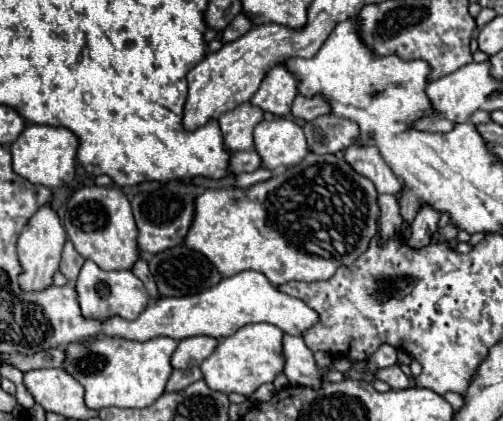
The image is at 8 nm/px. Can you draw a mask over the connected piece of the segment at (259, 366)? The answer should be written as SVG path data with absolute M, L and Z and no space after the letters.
M248 324L240 328L236 334L222 338L218 348L210 358L202 362L204 380L212 390L230 394L250 396L258 386L266 382L274 382L278 374L284 370L284 354L282 354L282 336L284 332L274 324Z

